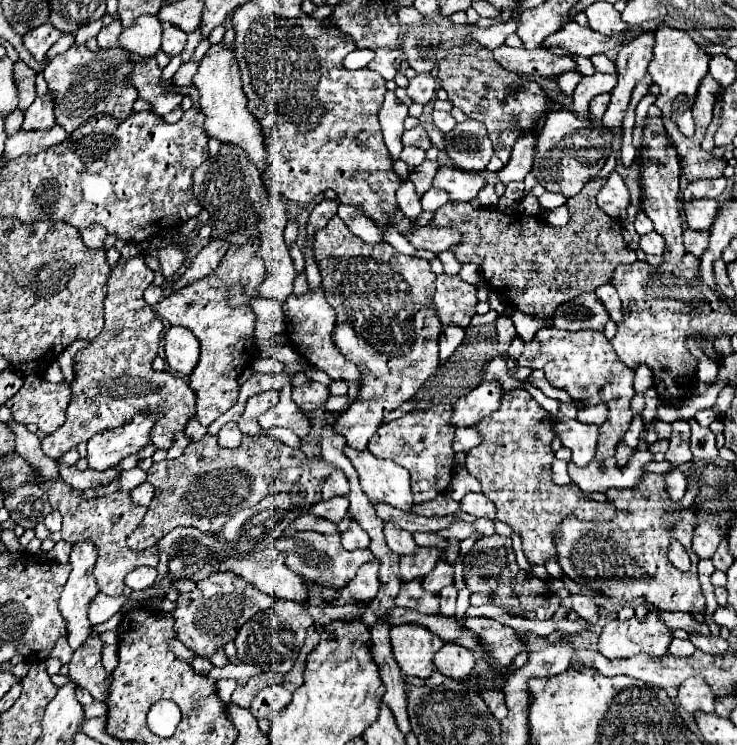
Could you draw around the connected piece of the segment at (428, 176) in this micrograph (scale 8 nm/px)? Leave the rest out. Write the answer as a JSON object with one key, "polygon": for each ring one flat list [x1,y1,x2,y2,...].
{"polygon":[[425,160,418,167,413,168,413,172,410,174,409,179,414,181,416,185,416,195,422,197,430,187,436,171,438,171,439,165,437,161]]}

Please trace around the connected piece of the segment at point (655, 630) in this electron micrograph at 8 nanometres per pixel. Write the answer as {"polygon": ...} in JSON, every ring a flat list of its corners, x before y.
{"polygon":[[652,609,648,611,646,619,640,621,638,617,626,619,626,621,610,621,604,625,602,633,600,633,600,641,598,641,598,649,604,657,608,659,622,659,622,657,634,657,638,653,646,653,646,655,668,655,668,647,672,643,672,629,660,619,660,611]]}

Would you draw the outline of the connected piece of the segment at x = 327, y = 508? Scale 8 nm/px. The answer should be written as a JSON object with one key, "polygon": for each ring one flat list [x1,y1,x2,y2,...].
{"polygon":[[332,497,330,501,320,501,320,503,312,505,309,512,318,515,318,517,326,517,334,523,340,523,348,513,348,499,346,497]]}

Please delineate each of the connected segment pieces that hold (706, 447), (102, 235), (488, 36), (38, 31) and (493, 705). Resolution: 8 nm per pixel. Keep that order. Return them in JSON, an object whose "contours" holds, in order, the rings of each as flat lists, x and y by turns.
{"contours":[[[696,419,688,421,692,427,692,437,690,437,690,447,696,459,704,461,714,461,718,457,718,447,714,441,714,433,708,427,700,427]],[[94,223,80,229,80,235,82,235,84,245,90,247,90,249,102,249,104,239,106,239,106,231,100,225,94,225]],[[510,19,510,21,506,21,506,23,496,23,496,25,486,27,486,29,480,29,480,27,472,25,472,23,466,23,466,25,462,25,462,27,464,27,464,29,468,31,468,35,470,35,474,41,478,41,482,47,494,51,494,49,498,49,498,47,504,45,504,41,506,41,506,37,508,37,510,33,516,31,518,21,516,21,516,19]],[[50,23,32,29,30,33,24,35,24,47,32,53,32,57,36,61,46,61,46,51,52,47,52,43,56,43,60,39,62,33,58,33,58,29,54,29]],[[484,689,482,691,482,699,488,705,488,709,492,711,492,715,502,721,506,717,506,703,504,703,504,693,500,689]]]}

